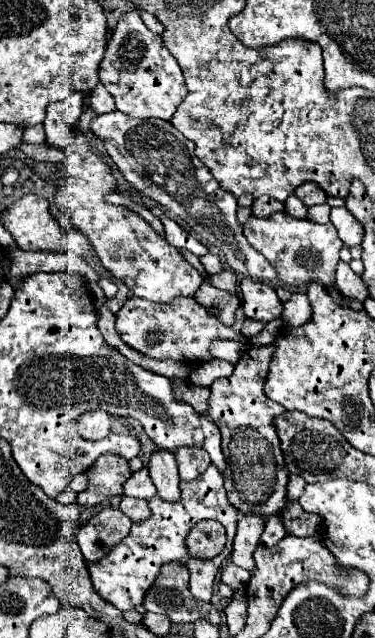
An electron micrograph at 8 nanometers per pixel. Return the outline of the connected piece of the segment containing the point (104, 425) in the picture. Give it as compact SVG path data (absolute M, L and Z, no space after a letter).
M103 410L85 412L77 420L77 432L87 440L101 440L101 438L109 436L109 432L111 432L111 418L113 416Z

